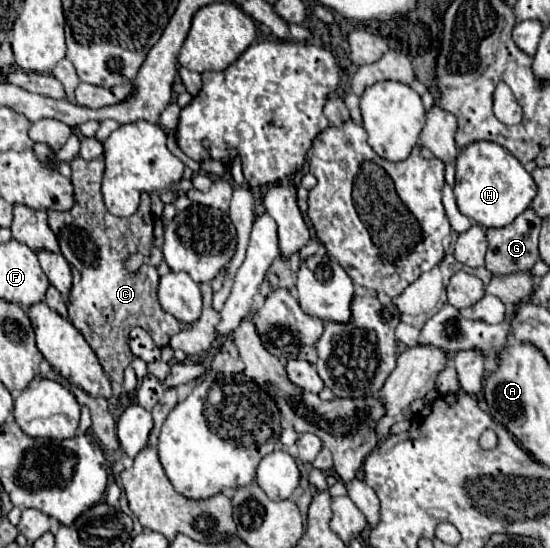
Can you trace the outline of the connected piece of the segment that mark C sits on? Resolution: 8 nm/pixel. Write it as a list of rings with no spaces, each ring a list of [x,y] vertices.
[[[75,157],[71,161],[71,183],[75,187],[77,205],[65,213],[49,211],[49,225],[59,239],[59,247],[73,273],[73,287],[69,295],[69,321],[91,345],[99,363],[113,387],[123,383],[123,371],[135,359],[129,349],[129,329],[143,327],[155,341],[157,347],[167,347],[169,337],[175,335],[181,325],[165,313],[157,301],[159,271],[149,265],[141,265],[137,273],[125,267],[125,261],[133,253],[149,255],[153,247],[153,213],[149,195],[141,195],[141,205],[129,219],[111,215],[103,205],[101,179],[103,179],[103,157],[85,161]]]

